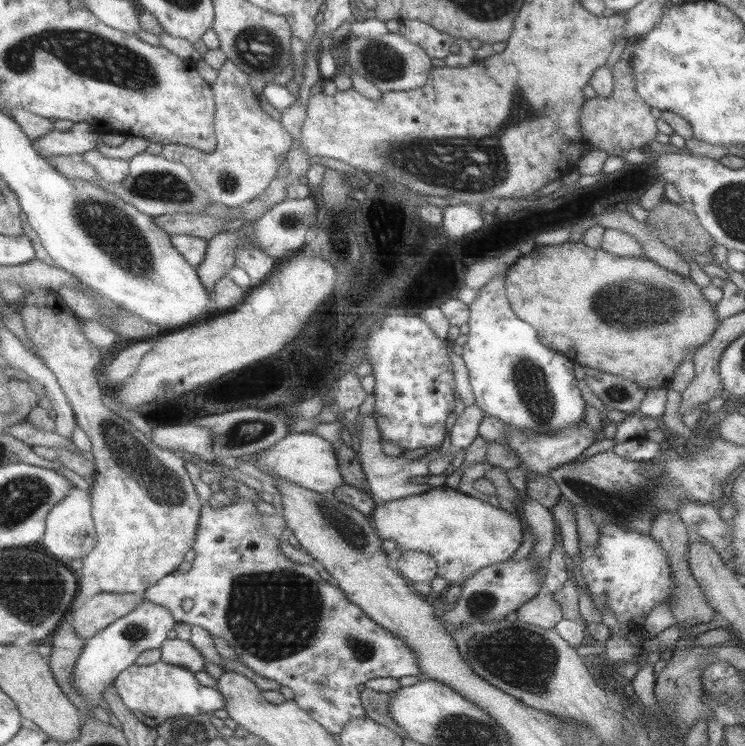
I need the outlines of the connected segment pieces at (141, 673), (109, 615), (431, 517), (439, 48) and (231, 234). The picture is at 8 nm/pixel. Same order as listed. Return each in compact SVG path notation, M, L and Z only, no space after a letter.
M158 661L149 665L130 665L115 678L115 687L122 702L146 726L155 728L168 718L185 714L196 716L224 709L225 698L218 689L200 684L195 673L186 667Z
M101 591L80 608L72 610L70 622L76 636L88 640L117 618L126 616L145 599L144 593L118 594Z
M446 485L434 487L430 491L425 491L417 496L394 499L386 501L382 506L376 504L372 516L369 520L376 526L381 540L392 540L396 542L402 551L416 550L430 554L430 557L437 564L438 576L449 582L457 582L460 586L480 569L493 566L510 560L514 552L518 550L523 542L522 524L519 515L512 514L502 508L495 508L489 503L472 498L463 494L458 489Z
M420 20L400 21L399 34L410 42L418 44L432 59L445 60L451 54L450 47L456 44L456 38Z
M234 229L216 233L208 240L205 259L195 267L207 294L213 295L216 282L235 266L234 251L240 241L239 231Z

